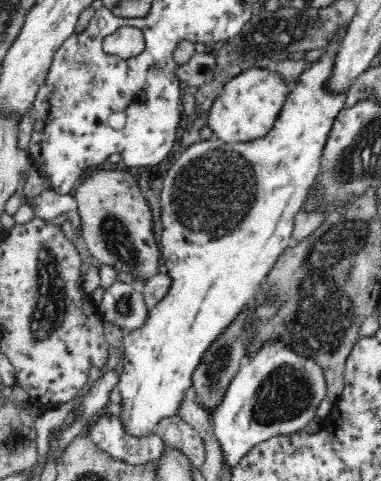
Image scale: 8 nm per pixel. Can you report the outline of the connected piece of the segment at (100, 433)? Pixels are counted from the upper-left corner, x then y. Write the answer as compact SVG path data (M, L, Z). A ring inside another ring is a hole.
M109 413L100 416L87 433L100 452L134 465L151 460L160 461L169 452L156 433L149 438L136 440L124 432L119 418Z

